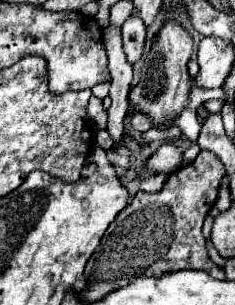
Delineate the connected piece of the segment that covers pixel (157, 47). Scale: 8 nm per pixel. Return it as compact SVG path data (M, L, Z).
M168 22L152 42L150 54L142 66L142 78L132 88L128 100L130 100L130 108L134 108L134 112L150 114L154 128L162 128L162 130L170 128L174 116L180 114L180 110L184 108L184 104L188 100L192 80L190 80L186 64L190 60L190 54L192 54L192 38L176 22Z

